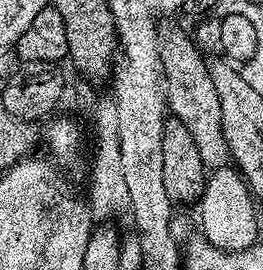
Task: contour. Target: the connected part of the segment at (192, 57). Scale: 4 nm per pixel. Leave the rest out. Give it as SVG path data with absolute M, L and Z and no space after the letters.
M171 34L168 38L166 35L159 48L167 108L181 124L185 124L185 128L189 128L203 163L209 168L223 168L228 165L229 151L221 124L221 100L217 88L213 88L208 59L203 59L200 47L188 35L187 38L183 34Z

